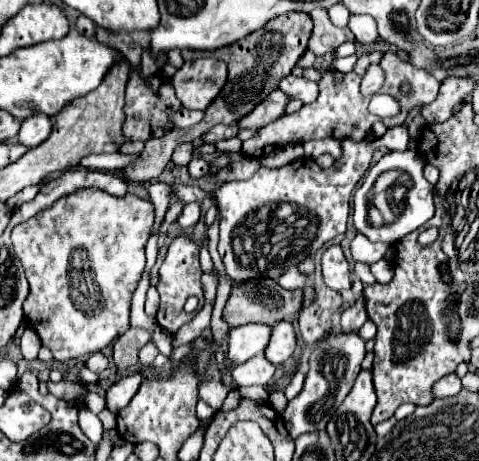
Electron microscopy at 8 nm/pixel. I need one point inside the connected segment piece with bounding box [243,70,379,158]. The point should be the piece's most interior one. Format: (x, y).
(340, 110)

